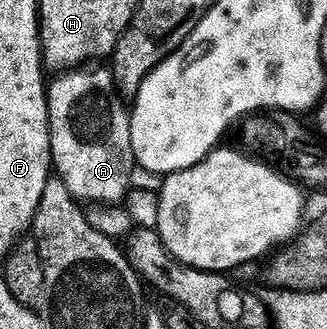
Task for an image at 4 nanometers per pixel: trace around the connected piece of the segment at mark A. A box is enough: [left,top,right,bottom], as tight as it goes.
[50,68,136,207]

